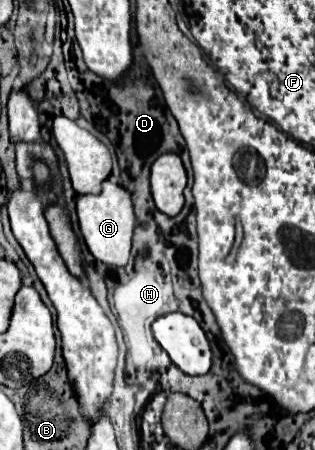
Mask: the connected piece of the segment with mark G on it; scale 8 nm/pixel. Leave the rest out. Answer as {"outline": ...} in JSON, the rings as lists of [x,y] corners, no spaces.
{"outline":[[[104,181],[98,195],[80,195],[76,199],[76,213],[84,243],[88,245],[90,253],[106,265],[126,265],[130,259],[130,241],[136,225],[132,195],[122,185]]]}

